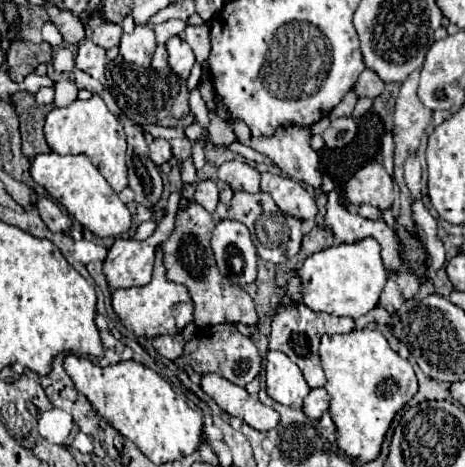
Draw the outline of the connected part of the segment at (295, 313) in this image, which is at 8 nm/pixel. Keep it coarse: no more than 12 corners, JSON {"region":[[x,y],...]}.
{"region":[[291,273],[277,275],[283,301],[269,349],[285,353],[311,389],[323,387],[323,335],[349,333],[353,319],[285,303]]}

